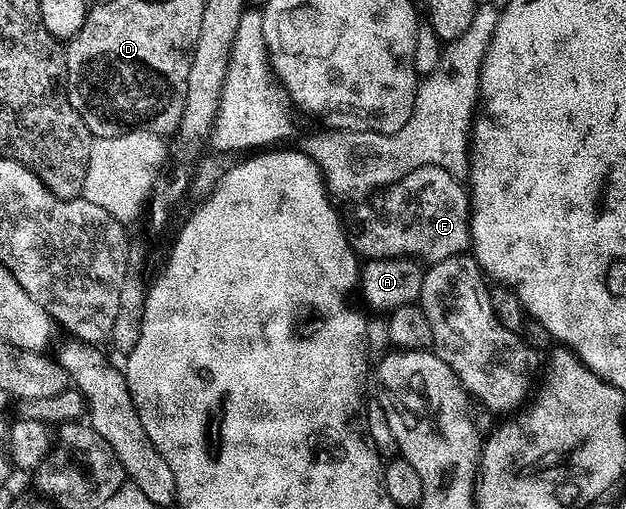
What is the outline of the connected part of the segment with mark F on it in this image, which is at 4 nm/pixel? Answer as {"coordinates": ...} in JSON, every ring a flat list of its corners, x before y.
{"coordinates":[[421,166,408,172,381,192,369,195,370,206,362,210,362,218,349,223,348,237,355,254,363,259,409,258,422,264,448,260,454,254,471,249,470,244,470,195,467,187,457,182,451,171,439,166]]}

